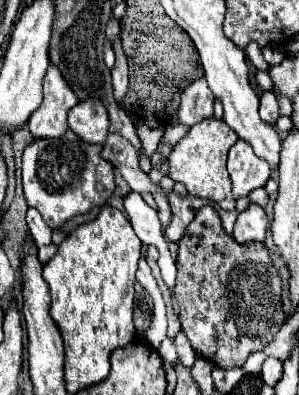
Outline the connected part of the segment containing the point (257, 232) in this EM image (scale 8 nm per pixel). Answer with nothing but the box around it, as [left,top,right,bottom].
[233,203,267,243]

